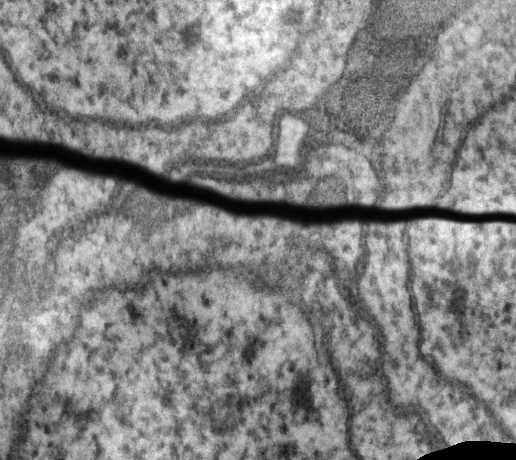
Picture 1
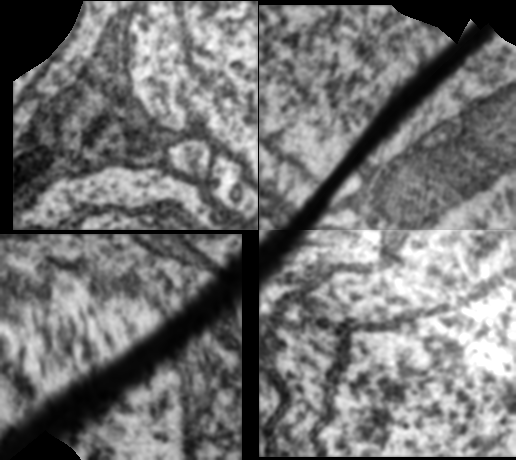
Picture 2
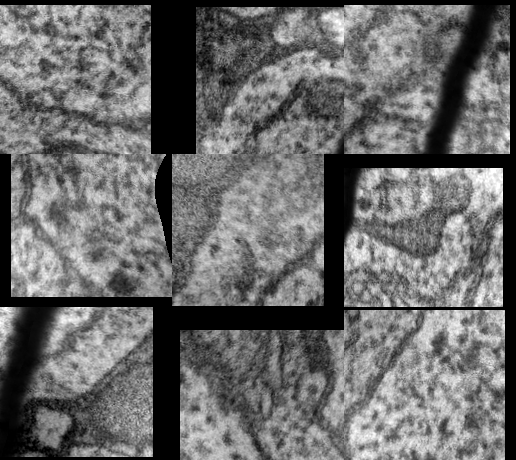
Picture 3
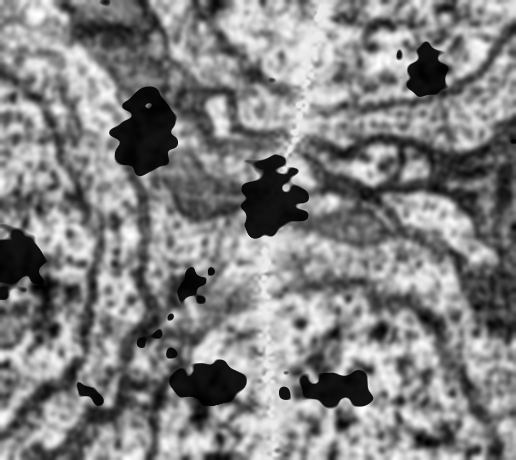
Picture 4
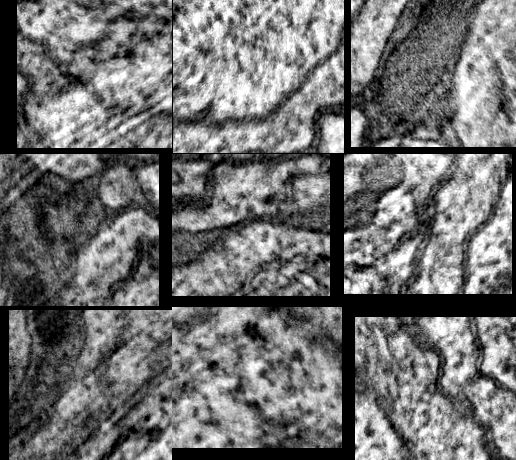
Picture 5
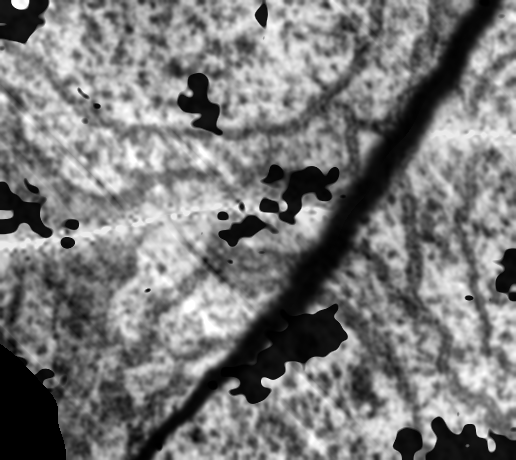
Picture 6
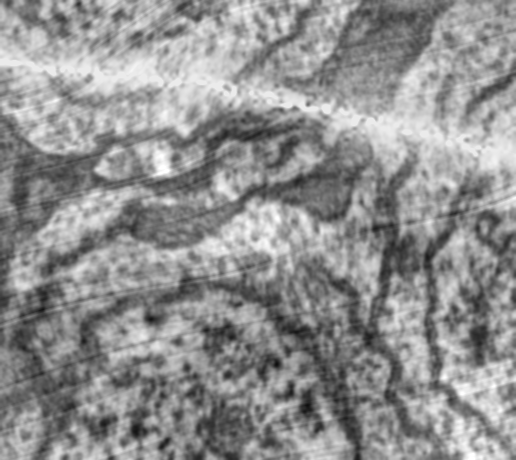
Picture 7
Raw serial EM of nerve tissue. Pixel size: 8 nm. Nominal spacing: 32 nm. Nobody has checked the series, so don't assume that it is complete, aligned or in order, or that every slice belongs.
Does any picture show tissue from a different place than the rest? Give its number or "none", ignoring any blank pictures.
none

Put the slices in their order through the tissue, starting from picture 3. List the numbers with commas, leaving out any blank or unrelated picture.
3, 5, 2, 7, 6, 1, 4

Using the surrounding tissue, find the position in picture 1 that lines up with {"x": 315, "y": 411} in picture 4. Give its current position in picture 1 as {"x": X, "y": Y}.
{"x": 192, "y": 387}

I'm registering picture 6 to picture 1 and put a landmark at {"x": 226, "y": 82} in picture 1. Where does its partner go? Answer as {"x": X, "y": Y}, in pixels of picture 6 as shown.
{"x": 288, "y": 91}

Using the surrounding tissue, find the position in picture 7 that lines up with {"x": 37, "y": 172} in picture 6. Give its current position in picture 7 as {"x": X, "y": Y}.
{"x": 4, "y": 137}

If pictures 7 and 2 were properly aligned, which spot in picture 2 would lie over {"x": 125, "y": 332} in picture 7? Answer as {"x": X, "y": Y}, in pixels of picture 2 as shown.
{"x": 72, "y": 284}

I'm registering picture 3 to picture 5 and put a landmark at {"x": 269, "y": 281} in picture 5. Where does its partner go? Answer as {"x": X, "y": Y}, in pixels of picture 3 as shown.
{"x": 354, "y": 292}

